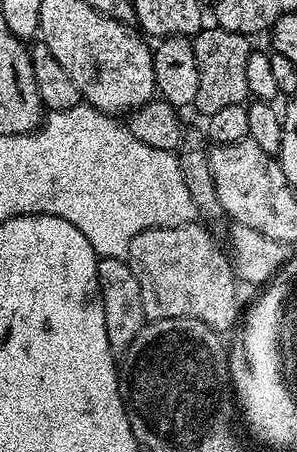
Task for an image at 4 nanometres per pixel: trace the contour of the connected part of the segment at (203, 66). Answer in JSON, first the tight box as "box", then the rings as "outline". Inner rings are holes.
{"box":[192,27,251,119],"outline":[[[220,27],[202,28],[192,38],[195,63],[199,67],[199,95],[193,105],[208,119],[223,107],[235,107],[249,97],[247,87],[247,55],[251,52],[250,38],[243,33],[227,31]]]}

